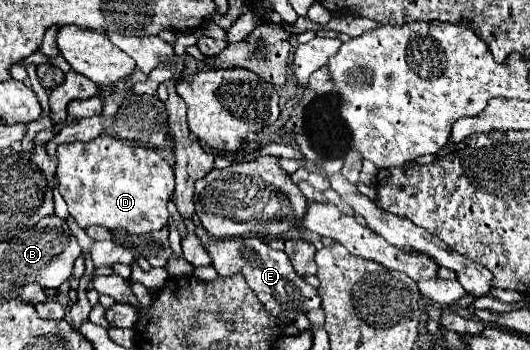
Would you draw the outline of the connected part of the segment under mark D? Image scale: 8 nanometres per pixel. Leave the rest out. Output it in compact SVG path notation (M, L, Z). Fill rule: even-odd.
M101 135L95 141L73 141L57 147L59 191L69 207L69 215L87 229L91 225L109 231L123 229L129 235L145 235L167 225L167 203L175 191L171 165L153 149Z

